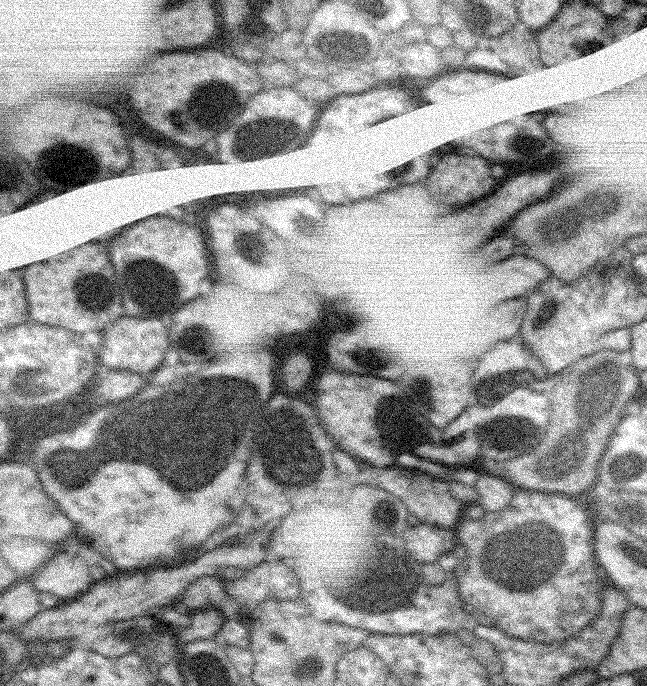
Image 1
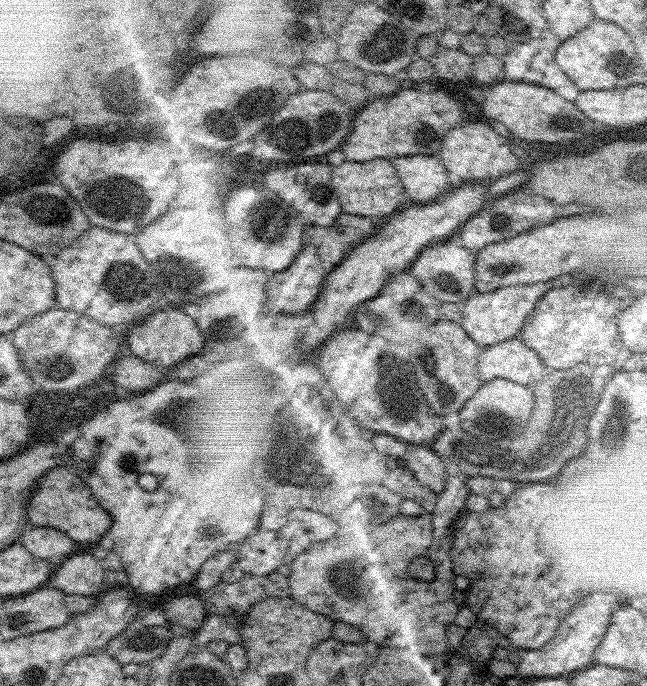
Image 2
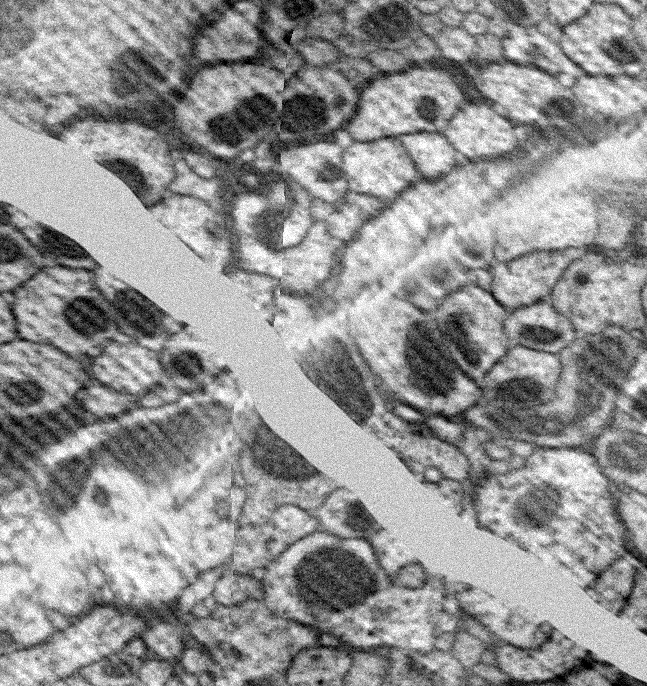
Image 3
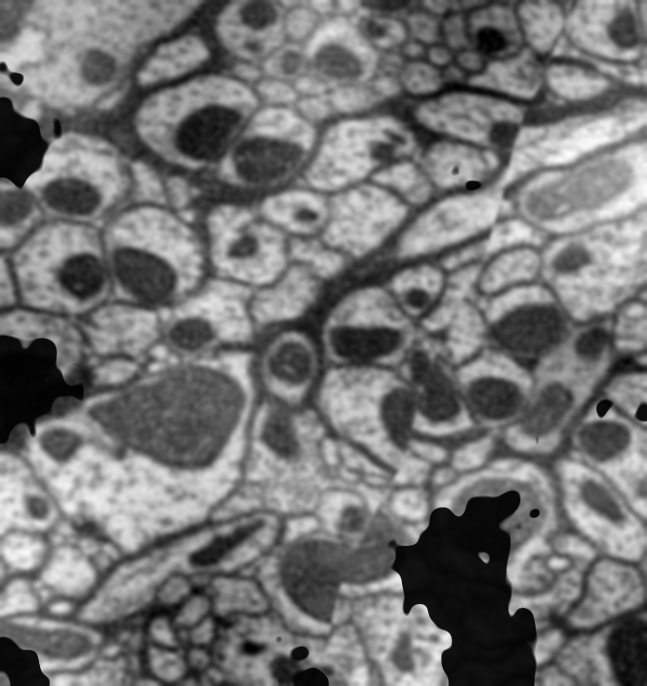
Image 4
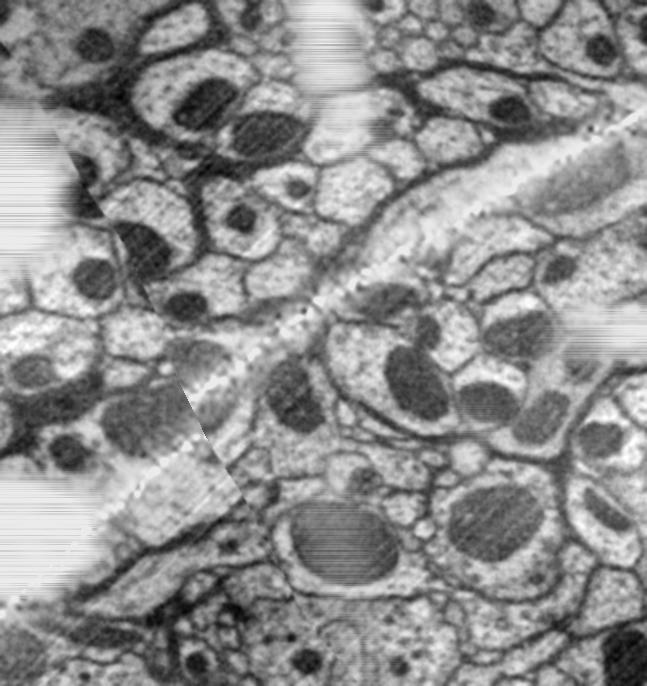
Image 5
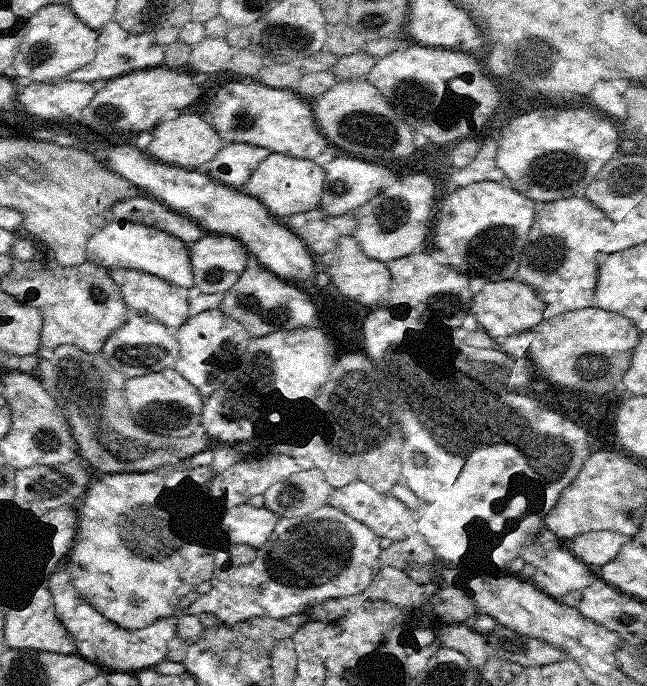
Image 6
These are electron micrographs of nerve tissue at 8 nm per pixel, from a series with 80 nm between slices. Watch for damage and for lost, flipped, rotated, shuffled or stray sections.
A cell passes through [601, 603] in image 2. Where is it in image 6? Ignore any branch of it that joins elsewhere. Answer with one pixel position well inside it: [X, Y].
[116, 650]

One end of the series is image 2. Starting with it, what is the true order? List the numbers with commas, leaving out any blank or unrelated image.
2, 3, 6, 1, 5, 4

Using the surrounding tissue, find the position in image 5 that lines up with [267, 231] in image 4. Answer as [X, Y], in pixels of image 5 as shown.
[258, 203]

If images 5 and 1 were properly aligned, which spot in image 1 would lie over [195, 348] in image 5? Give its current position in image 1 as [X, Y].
[201, 380]

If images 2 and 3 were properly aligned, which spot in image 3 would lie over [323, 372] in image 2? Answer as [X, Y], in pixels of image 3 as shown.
[353, 337]

